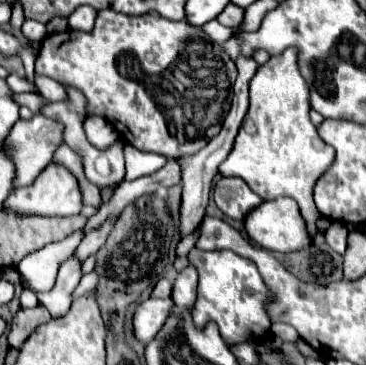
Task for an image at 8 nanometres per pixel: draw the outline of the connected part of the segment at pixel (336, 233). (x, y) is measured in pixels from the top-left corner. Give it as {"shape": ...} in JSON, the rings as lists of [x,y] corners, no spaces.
{"shape":[[[334,221],[326,233],[326,243],[338,251],[338,253],[344,253],[346,251],[346,237],[348,237],[348,229],[344,223],[338,223]]]}

